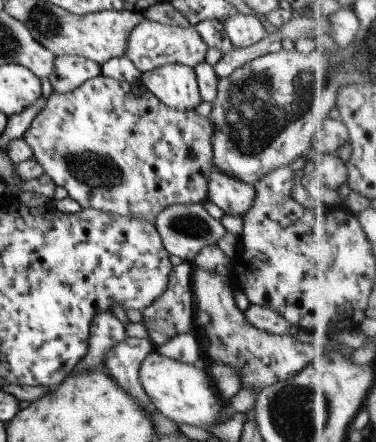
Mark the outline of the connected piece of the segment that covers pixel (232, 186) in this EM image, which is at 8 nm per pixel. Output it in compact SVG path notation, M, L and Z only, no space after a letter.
M213 167L209 174L208 198L229 216L243 216L255 202L254 185L241 182Z

